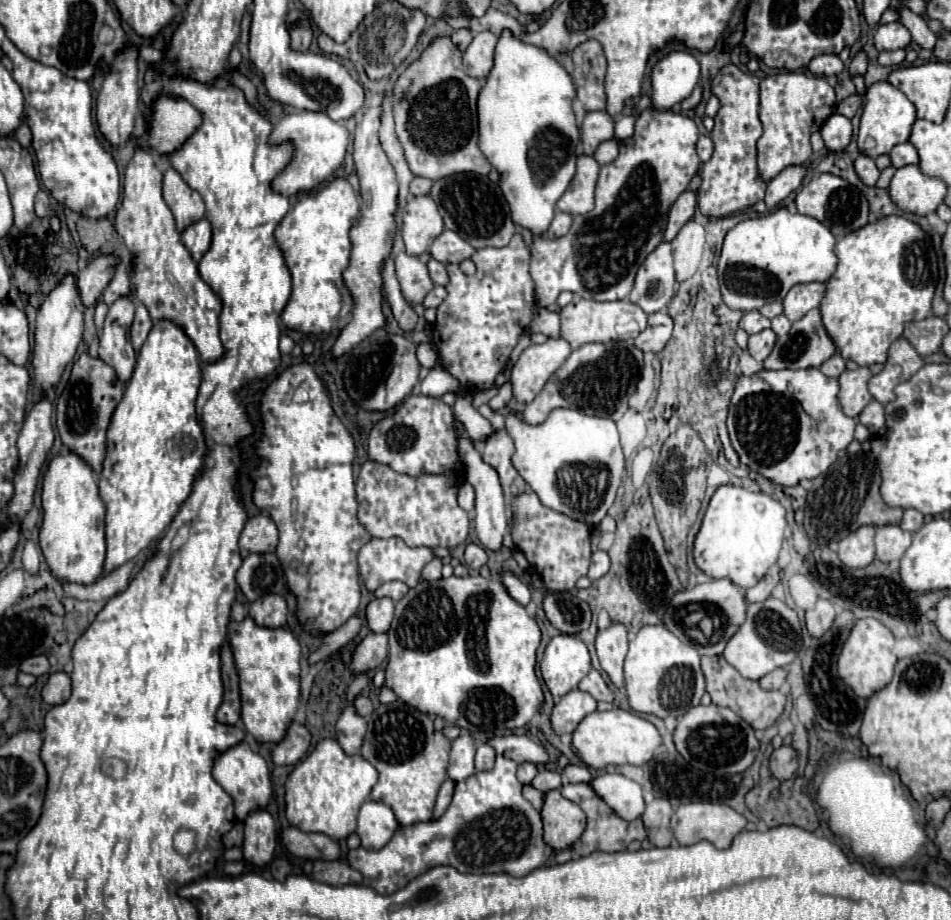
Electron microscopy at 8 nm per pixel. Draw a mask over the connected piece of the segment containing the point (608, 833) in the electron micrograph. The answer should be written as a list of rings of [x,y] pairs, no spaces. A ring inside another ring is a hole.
[[[567,783],[563,785],[561,793],[569,799],[569,801],[575,801],[587,815],[587,827],[583,831],[583,835],[573,843],[573,851],[577,855],[591,855],[593,851],[607,851],[607,853],[615,853],[615,851],[625,851],[627,845],[633,841],[633,839],[639,839],[641,841],[641,835],[645,839],[645,827],[643,827],[643,821],[641,819],[635,819],[635,821],[623,821],[621,817],[617,817],[611,807],[599,797],[593,793],[593,789],[587,785],[587,783]],[[609,821],[615,821],[615,823],[609,823]]]

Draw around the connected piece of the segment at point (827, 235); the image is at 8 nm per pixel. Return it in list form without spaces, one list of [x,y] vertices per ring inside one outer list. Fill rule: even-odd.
[[[779,207],[755,219],[745,219],[727,231],[723,241],[723,249],[719,257],[719,283],[721,283],[723,301],[731,309],[751,311],[751,309],[761,309],[765,303],[783,301],[787,291],[797,283],[827,281],[837,267],[837,257],[833,253],[833,247],[835,247],[835,237],[823,223],[801,213],[789,213],[785,207]]]

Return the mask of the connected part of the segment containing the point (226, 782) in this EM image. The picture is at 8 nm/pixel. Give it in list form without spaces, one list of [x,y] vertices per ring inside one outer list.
[[[243,741],[237,743],[235,747],[221,751],[215,757],[215,767],[213,767],[213,779],[231,795],[233,803],[235,803],[235,817],[239,821],[243,821],[251,811],[263,809],[269,805],[269,799],[273,795],[273,787],[271,787],[271,777],[269,777],[269,767],[265,763],[265,759],[257,753],[251,751],[251,747]]]

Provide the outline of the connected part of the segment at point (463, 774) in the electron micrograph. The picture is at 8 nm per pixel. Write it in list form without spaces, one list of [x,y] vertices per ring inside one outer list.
[[[459,735],[453,745],[451,745],[449,754],[449,767],[447,767],[447,775],[457,783],[467,779],[469,775],[475,773],[473,767],[473,757],[475,757],[475,743],[471,739],[471,735]]]

